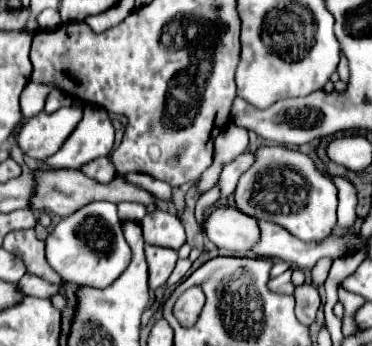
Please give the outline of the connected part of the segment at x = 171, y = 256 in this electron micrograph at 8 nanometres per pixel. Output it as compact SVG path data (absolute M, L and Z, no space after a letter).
M146 246L146 262L148 262L148 286L150 290L156 290L164 286L174 270L178 256L172 248L160 248L160 246Z

